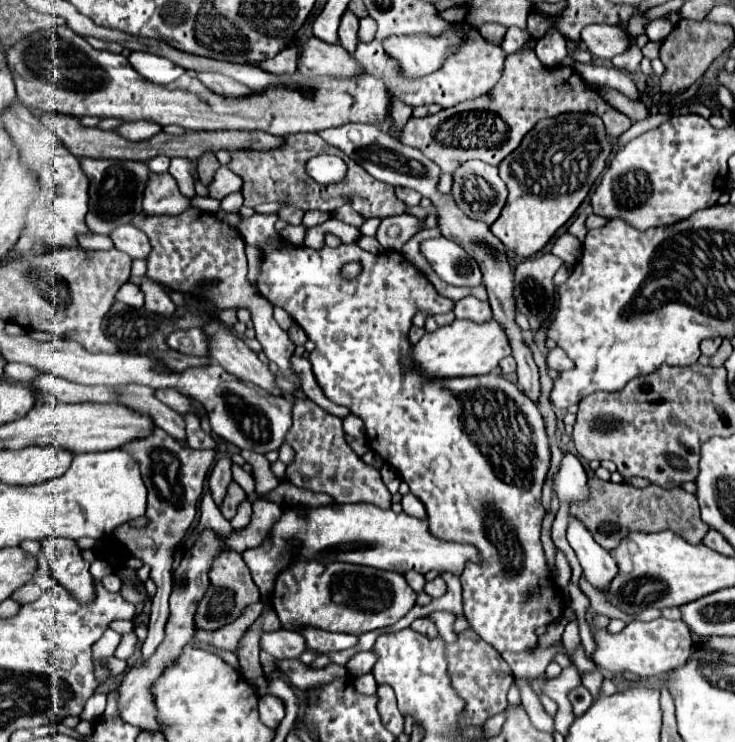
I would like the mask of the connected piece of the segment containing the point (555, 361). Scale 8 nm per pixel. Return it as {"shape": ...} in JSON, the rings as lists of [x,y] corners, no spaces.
{"shape":[[[554,348],[548,352],[548,366],[552,370],[558,370],[558,372],[564,372],[564,370],[570,370],[574,368],[574,362],[568,358],[568,354],[562,350],[562,348]]]}

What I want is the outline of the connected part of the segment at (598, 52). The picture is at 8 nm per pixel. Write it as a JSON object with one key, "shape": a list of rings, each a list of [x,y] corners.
{"shape":[[[592,24],[582,30],[582,42],[588,48],[588,52],[600,60],[610,60],[618,54],[624,54],[632,38],[626,40],[626,30],[620,26],[608,26],[608,24]]]}

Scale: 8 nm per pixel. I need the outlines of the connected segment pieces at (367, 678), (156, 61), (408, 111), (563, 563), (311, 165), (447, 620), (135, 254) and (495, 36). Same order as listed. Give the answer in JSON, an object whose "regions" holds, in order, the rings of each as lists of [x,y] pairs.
{"regions":[[[[364,674],[364,676],[354,678],[354,690],[358,694],[366,694],[366,696],[376,694],[376,682],[372,682],[372,674]]],[[[132,52],[128,56],[128,62],[138,74],[142,74],[144,78],[148,78],[154,84],[169,84],[186,72],[184,68],[174,62],[160,58],[156,54],[150,54],[150,52]]],[[[395,96],[391,97],[391,116],[394,120],[390,134],[394,138],[400,138],[400,132],[403,130],[406,122],[412,115],[412,107],[403,103]]],[[[556,552],[556,568],[558,568],[558,578],[556,578],[556,584],[560,588],[566,588],[568,580],[570,580],[570,566],[568,566],[568,560],[564,558],[562,552]]],[[[320,154],[320,156],[310,158],[306,164],[306,170],[320,184],[340,182],[340,178],[344,178],[346,174],[344,160],[338,156],[330,156],[330,154]]],[[[434,612],[434,614],[430,614],[430,618],[436,622],[438,634],[442,636],[444,642],[456,642],[458,634],[454,632],[454,620],[456,620],[454,614],[450,614],[450,612]]],[[[128,224],[128,226],[118,226],[112,234],[110,234],[114,248],[128,254],[132,260],[136,258],[146,258],[148,250],[150,250],[150,242],[148,238],[142,234],[142,230],[136,230],[136,226]]],[[[494,22],[484,24],[484,26],[480,26],[478,30],[480,30],[480,34],[482,34],[482,36],[486,36],[490,42],[496,42],[496,44],[500,44],[500,42],[502,42],[504,32],[506,32],[506,28],[504,28],[502,24],[494,24]]]]}

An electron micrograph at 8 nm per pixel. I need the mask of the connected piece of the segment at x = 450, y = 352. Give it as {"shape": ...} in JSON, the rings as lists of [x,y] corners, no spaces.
{"shape":[[[494,318],[476,324],[472,320],[456,320],[444,328],[438,328],[434,332],[426,332],[418,344],[414,344],[414,366],[420,370],[420,374],[436,378],[448,378],[448,376],[480,376],[488,374],[496,368],[506,356],[512,354],[508,336],[504,332],[504,326],[498,324]]]}

